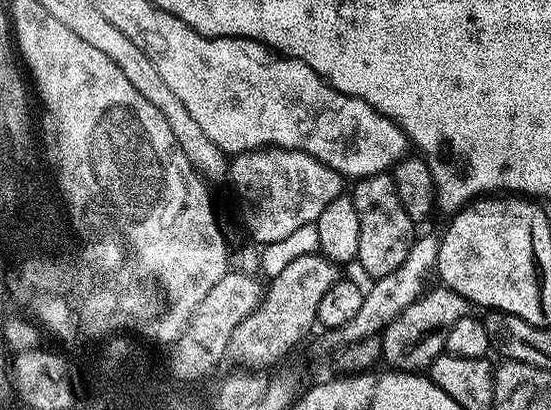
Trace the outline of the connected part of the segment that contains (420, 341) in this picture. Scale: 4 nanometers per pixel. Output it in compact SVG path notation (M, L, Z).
M437 284L434 290L426 289L416 298L380 335L381 358L386 367L397 372L425 372L445 349L445 337L452 326L461 318L470 317L471 304L459 292L444 284Z

